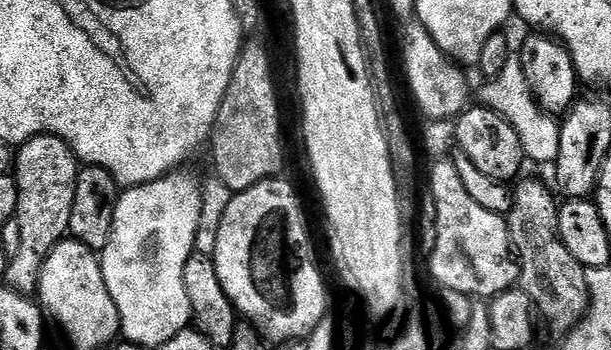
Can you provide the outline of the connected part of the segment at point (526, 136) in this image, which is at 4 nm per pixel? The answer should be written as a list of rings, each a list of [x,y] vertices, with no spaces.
[[[508,57],[505,68],[501,68],[497,77],[488,81],[486,85],[481,98],[482,105],[500,114],[517,132],[524,155],[530,161],[532,158],[535,162],[554,164],[557,160],[557,152],[561,148],[560,123],[539,107],[539,102],[529,88],[529,80],[525,80],[525,68],[521,68],[518,57]]]

